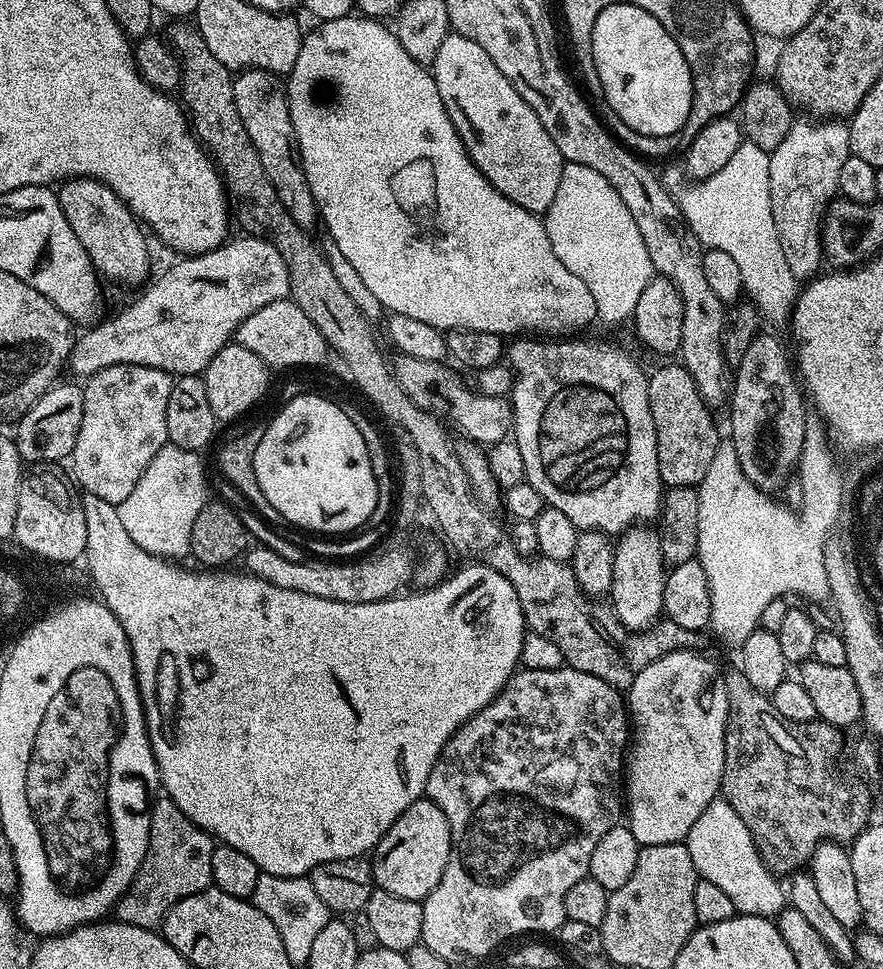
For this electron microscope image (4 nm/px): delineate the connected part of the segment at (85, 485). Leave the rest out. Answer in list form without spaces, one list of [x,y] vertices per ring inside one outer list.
[[[133,364],[106,366],[93,376],[87,377],[83,385],[82,426],[78,430],[78,442],[74,442],[74,450],[70,457],[72,472],[77,480],[75,483],[80,483],[84,492],[102,498],[102,502],[115,505],[129,497],[135,484],[142,478],[148,463],[168,444],[166,402],[170,402],[172,381],[173,377],[167,372]]]

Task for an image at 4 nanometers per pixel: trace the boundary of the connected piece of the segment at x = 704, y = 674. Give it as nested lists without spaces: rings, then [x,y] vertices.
[[[681,650],[671,652],[665,656],[659,656],[654,662],[650,662],[650,666],[646,666],[646,670],[642,670],[634,678],[634,682],[626,690],[626,707],[630,717],[631,727],[634,729],[634,735],[630,740],[630,755],[626,760],[626,827],[634,834],[634,838],[641,846],[646,844],[678,844],[687,841],[690,834],[690,826],[694,826],[694,822],[698,822],[698,817],[702,814],[702,810],[706,810],[706,806],[710,806],[710,802],[717,799],[721,795],[720,783],[722,782],[722,774],[724,773],[724,763],[726,762],[726,726],[728,725],[728,695],[724,689],[722,680],[722,671],[708,656],[703,656],[703,651],[700,650]]]

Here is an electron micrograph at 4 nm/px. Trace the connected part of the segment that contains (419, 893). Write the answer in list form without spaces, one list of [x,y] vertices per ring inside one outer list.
[[[427,798],[415,800],[397,818],[394,826],[390,826],[390,830],[386,830],[386,834],[371,853],[370,863],[375,887],[390,890],[390,894],[398,894],[398,898],[410,898],[422,902],[428,897],[430,890],[434,890],[434,886],[438,886],[449,860],[453,859],[452,840],[454,844],[452,820],[449,813]]]

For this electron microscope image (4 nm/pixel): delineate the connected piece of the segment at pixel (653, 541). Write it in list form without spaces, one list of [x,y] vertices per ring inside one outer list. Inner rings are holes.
[[[633,526],[615,541],[614,547],[610,607],[628,631],[643,632],[661,619],[664,611],[666,565],[659,531],[652,526]]]

